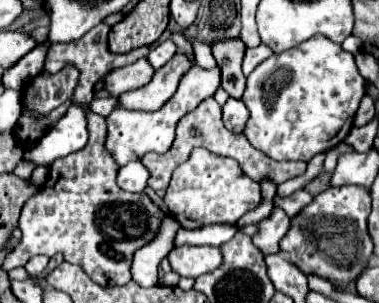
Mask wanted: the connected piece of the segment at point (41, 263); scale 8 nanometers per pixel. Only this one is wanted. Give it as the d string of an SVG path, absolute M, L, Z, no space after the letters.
M43 255L31 257L31 261L27 261L25 269L27 269L27 273L29 273L31 277L37 277L37 275L47 267L47 263L49 263L49 257L43 257Z

